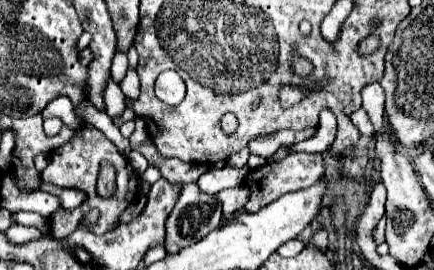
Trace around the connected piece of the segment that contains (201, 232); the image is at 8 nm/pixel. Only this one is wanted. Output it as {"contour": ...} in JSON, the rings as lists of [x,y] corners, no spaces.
{"contour":[[[197,182],[185,184],[173,212],[167,218],[165,250],[169,250],[171,242],[179,240],[175,236],[189,234],[187,246],[191,246],[203,240],[211,230],[219,228],[219,224],[221,224],[221,204],[215,200],[215,196],[201,192]]]}

